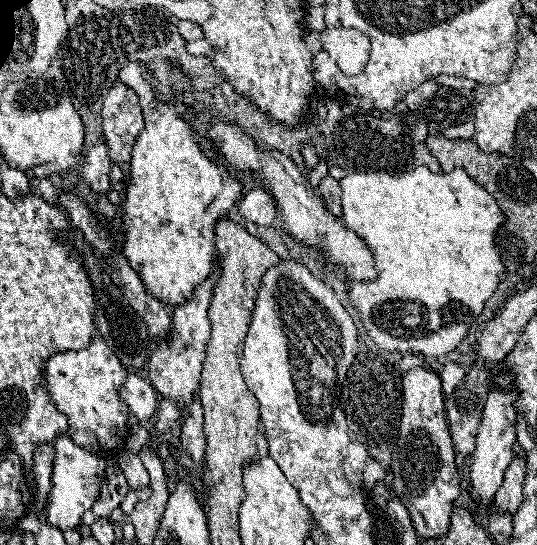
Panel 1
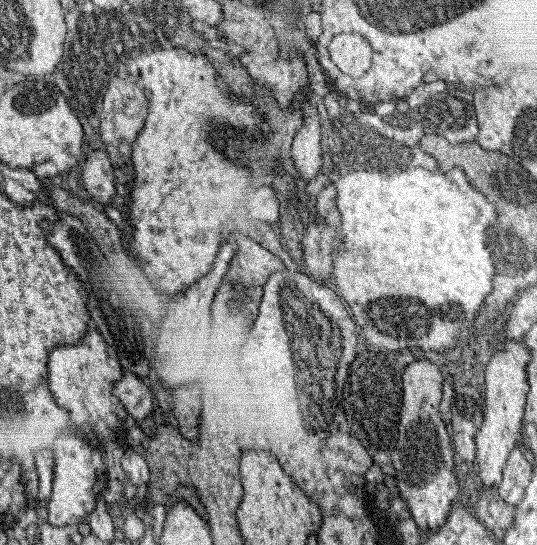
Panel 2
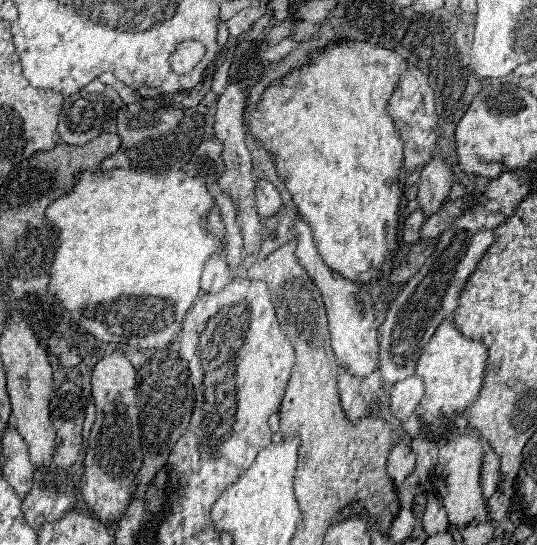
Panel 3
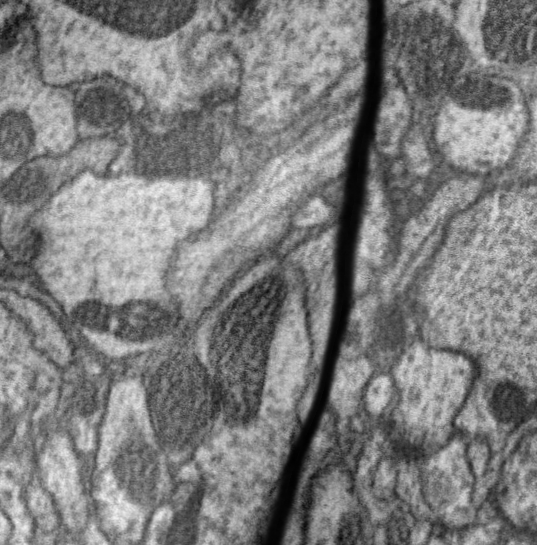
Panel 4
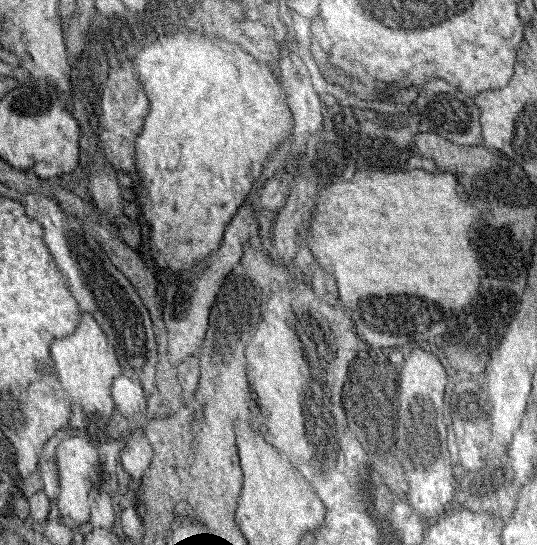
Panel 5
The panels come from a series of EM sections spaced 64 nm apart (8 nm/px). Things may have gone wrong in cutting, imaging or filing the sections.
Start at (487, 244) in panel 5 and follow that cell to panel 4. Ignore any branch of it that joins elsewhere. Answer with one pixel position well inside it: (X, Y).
(36, 181)

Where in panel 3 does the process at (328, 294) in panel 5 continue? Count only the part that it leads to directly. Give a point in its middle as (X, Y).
(215, 275)

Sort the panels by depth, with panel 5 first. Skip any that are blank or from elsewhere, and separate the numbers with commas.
5, 3, 2, 1, 4

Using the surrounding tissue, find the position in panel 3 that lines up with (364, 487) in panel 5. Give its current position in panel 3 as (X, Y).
(172, 487)

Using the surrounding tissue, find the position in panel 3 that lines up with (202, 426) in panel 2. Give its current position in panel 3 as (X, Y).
(334, 426)

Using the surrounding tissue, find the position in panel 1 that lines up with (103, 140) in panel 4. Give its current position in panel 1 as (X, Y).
(445, 139)

